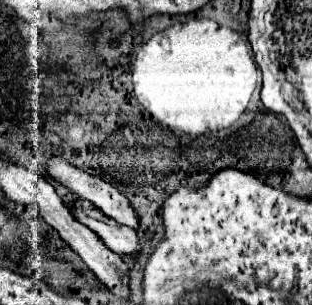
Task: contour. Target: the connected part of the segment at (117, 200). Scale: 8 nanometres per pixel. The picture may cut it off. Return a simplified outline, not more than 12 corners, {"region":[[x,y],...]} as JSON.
{"region":[[61,158],[53,180],[93,202],[109,218],[139,228],[137,212],[113,184]]}

